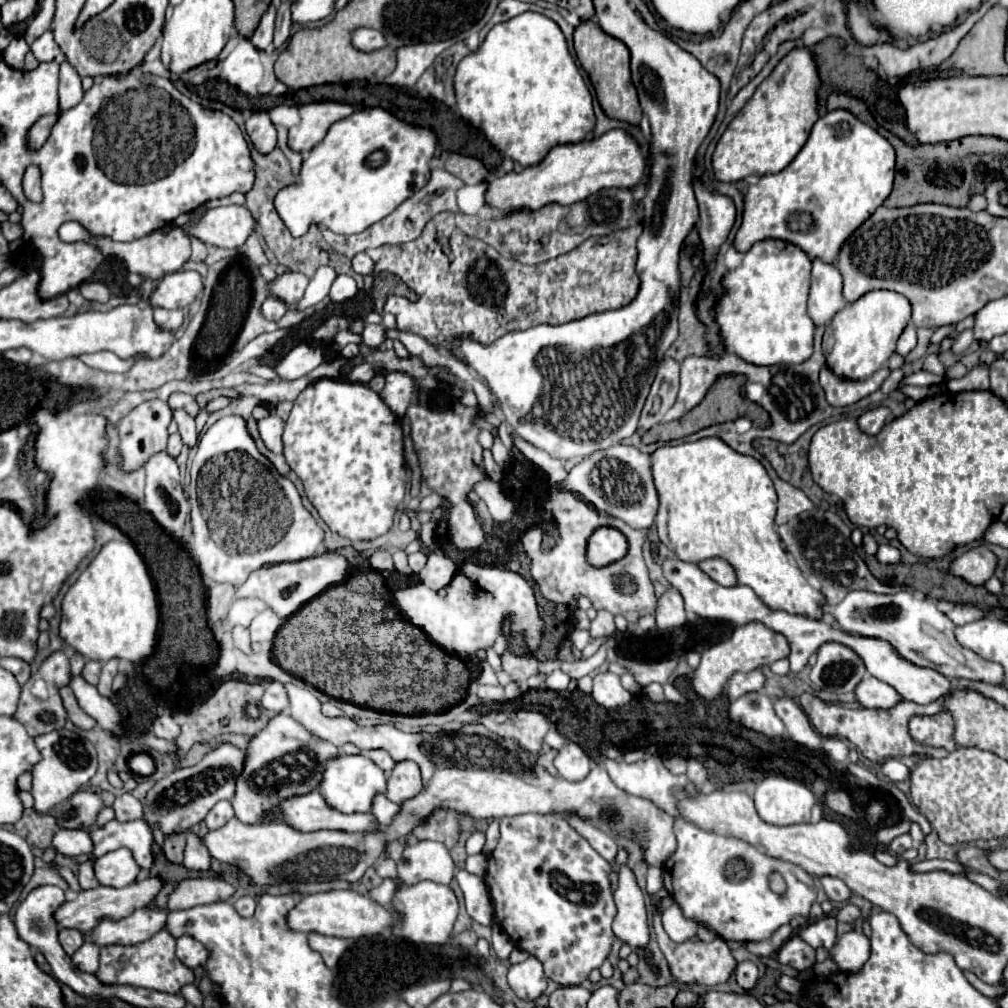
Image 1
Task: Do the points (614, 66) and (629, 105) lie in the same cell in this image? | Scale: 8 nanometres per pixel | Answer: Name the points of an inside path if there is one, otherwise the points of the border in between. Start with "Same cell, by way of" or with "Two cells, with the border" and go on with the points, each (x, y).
Same cell, by way of (621, 86)

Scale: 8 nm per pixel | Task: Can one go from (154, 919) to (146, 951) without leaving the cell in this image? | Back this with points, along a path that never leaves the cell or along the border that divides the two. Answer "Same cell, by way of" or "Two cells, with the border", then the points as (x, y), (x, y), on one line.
Two cells, with the border (100, 947), (108, 946), (109, 944), (140, 944), (141, 942), (145, 942), (145, 940), (149, 940), (149, 938), (157, 934), (157, 932), (166, 929)

